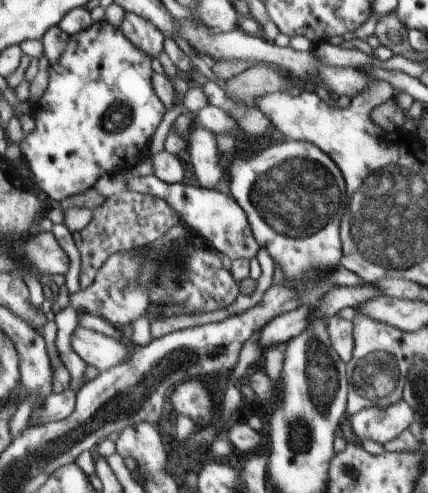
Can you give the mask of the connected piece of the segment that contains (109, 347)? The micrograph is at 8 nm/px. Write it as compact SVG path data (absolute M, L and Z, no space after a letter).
M78 326L70 340L74 353L99 373L116 367L128 359L126 346L119 338L102 335L97 331Z

